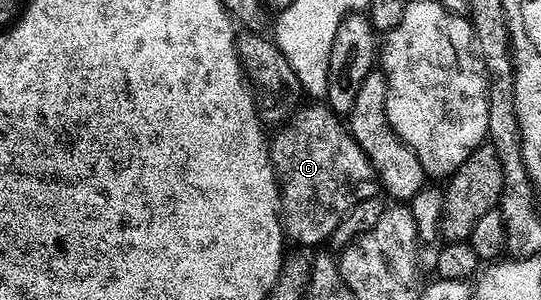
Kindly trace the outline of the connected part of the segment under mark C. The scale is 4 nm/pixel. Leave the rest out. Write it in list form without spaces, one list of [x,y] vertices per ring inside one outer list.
[[[311,105],[315,107],[304,106],[302,110],[298,112],[284,126],[282,129],[276,130],[276,135],[270,140],[269,146],[271,149],[271,163],[275,167],[274,178],[277,180],[279,185],[279,193],[281,196],[281,218],[283,220],[283,231],[295,243],[300,243],[303,247],[311,247],[314,243],[324,243],[326,244],[330,240],[333,229],[337,229],[337,225],[341,225],[341,221],[345,217],[345,213],[349,213],[349,209],[353,209],[353,205],[357,205],[361,201],[366,199],[376,198],[380,194],[381,184],[379,182],[378,175],[375,174],[373,165],[369,161],[369,157],[365,157],[365,153],[361,149],[361,145],[357,145],[357,141],[348,133],[343,126],[339,125],[341,123],[340,118],[331,110],[330,107],[326,105]]]

